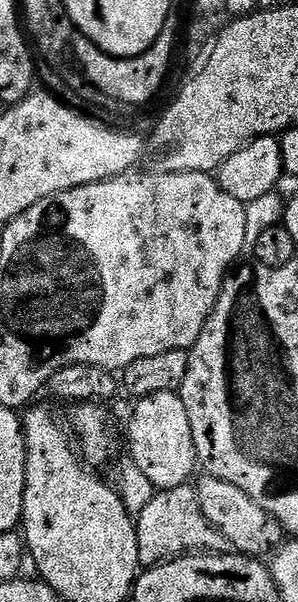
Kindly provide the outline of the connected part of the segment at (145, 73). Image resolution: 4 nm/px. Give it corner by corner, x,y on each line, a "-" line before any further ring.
169,17
166,25
162,25
162,33
158,33
158,41
146,49
146,53
136,55
133,59
116,59
107,55
103,48
94,45
82,34
75,36
76,44
72,51
80,62
83,78
93,87
114,101
125,102
134,108
143,108
143,103
148,103
160,91
164,78
168,75
168,66
172,63
172,50
176,47
176,19

